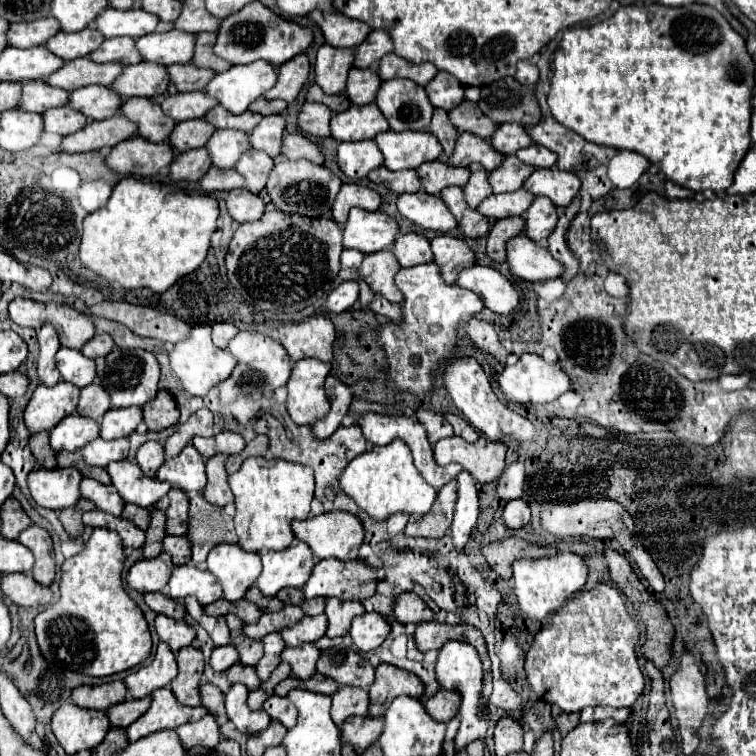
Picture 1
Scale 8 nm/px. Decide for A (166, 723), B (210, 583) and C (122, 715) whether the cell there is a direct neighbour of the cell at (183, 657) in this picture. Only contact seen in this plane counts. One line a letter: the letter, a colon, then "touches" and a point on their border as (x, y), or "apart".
A: touches (179, 701)
B: apart
C: apart

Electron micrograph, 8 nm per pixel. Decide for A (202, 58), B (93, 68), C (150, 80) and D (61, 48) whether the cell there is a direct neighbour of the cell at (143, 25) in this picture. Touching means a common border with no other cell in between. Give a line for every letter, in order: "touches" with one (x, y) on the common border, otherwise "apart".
A: apart
B: apart
C: apart
D: touches (98, 31)

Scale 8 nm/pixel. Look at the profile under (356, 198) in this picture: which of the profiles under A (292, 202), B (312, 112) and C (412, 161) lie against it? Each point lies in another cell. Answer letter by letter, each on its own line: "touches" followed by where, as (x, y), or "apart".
A: touches (334, 199)
B: apart
C: apart

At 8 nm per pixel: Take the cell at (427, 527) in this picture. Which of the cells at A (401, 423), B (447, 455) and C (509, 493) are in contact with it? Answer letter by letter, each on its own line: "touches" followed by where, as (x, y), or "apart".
A: touches (446, 483)
B: apart
C: apart

